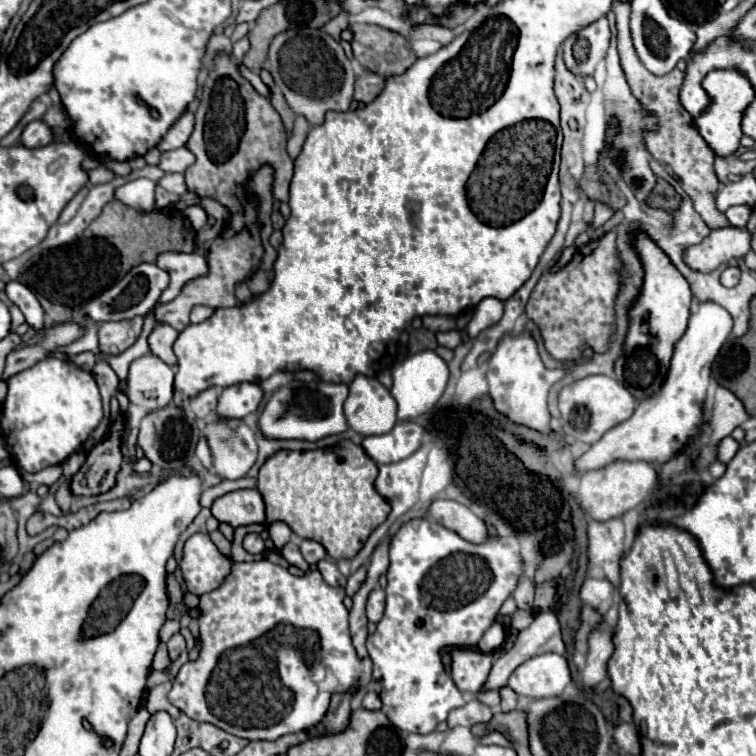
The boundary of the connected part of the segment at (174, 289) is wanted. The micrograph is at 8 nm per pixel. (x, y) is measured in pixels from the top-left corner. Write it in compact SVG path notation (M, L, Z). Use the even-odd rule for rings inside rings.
M165 252L163 256L159 256L157 266L171 276L171 282L169 282L167 290L159 298L161 302L171 302L189 280L205 276L207 270L209 270L207 258L197 254L197 252L191 252L191 254Z

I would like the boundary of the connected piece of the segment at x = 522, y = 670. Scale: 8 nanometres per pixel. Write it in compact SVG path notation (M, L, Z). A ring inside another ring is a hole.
M561 654L533 656L523 662L509 678L509 688L527 698L559 696L571 682L567 658Z

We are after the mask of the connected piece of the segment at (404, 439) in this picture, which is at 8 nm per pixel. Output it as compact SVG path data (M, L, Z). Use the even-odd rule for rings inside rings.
M397 422L391 432L365 438L363 448L377 464L399 462L421 446L423 432L425 428L417 422Z

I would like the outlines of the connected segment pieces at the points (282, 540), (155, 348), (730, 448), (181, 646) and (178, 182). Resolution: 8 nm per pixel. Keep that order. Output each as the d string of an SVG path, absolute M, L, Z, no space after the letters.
M283 522L271 524L271 526L269 526L269 536L271 536L275 548L281 550L281 548L291 540L291 528L287 528L287 524L283 524Z
M157 324L147 338L149 352L153 356L157 356L159 360L163 360L165 364L175 366L177 360L173 354L173 342L177 336L179 336L179 332L175 332L175 328L167 328L167 324Z
M727 436L717 446L717 460L723 462L723 464L727 464L727 460L731 460L731 456L735 456L737 450L739 450L739 442L733 440L731 436Z
M175 634L175 636L169 638L167 646L169 646L169 658L171 660L177 660L177 656L185 650L185 640L183 640L181 634Z
M165 174L163 180L157 182L159 186L163 186L167 192L171 192L173 196L181 196L187 192L187 186L185 186L185 178L183 174Z

